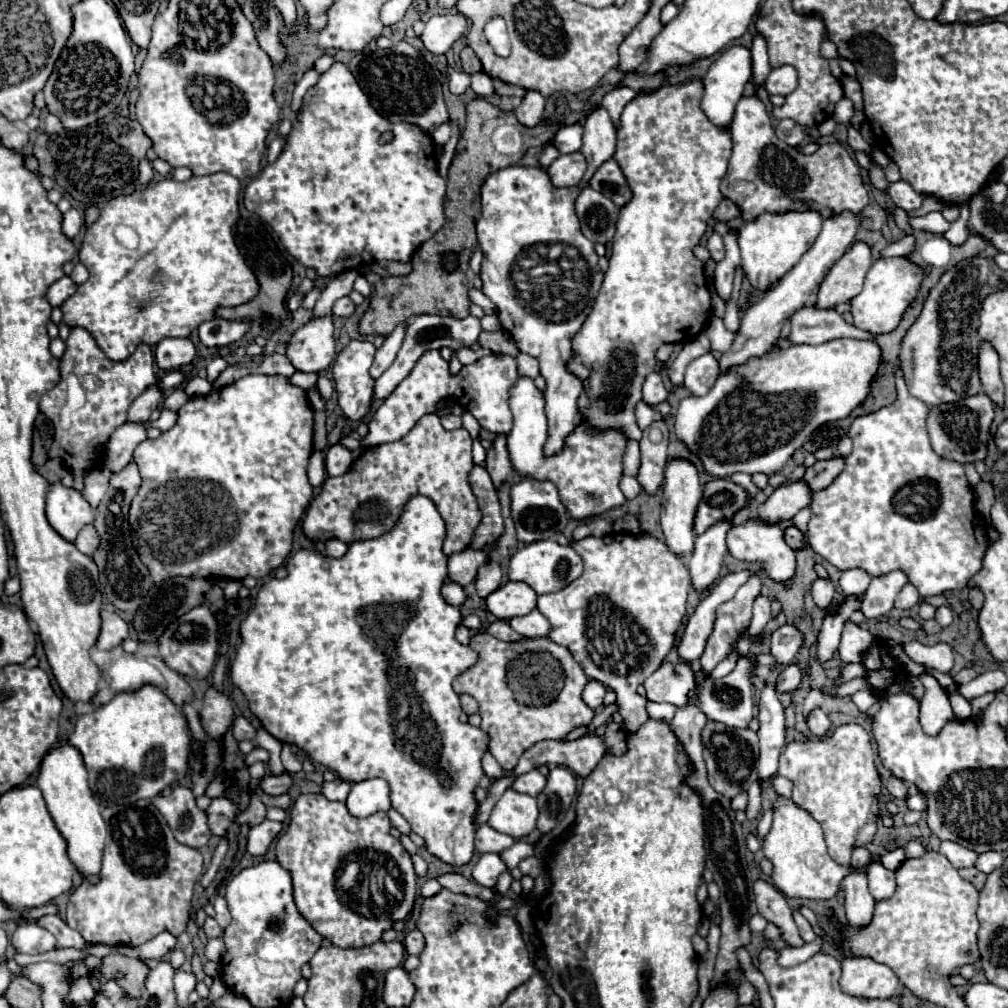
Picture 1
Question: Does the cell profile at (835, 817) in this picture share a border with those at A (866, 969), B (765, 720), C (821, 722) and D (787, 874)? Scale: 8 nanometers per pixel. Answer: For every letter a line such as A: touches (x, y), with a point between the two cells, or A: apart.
A: apart
B: touches (778, 758)
C: touches (827, 732)
D: touches (821, 829)

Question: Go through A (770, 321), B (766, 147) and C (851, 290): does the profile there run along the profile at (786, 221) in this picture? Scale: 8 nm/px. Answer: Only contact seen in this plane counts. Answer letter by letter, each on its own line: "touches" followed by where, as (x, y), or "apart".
A: touches (799, 260)
B: touches (787, 212)
C: apart

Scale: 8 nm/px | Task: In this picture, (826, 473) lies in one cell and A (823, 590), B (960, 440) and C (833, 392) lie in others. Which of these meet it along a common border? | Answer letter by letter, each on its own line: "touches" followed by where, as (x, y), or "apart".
A: apart
B: apart
C: apart

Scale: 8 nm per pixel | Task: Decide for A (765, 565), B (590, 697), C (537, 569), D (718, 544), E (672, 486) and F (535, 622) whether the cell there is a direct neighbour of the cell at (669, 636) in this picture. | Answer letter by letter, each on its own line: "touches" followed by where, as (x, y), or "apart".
A: apart
B: touches (597, 681)
C: touches (575, 578)
D: touches (688, 574)
E: touches (673, 553)
F: touches (547, 620)

